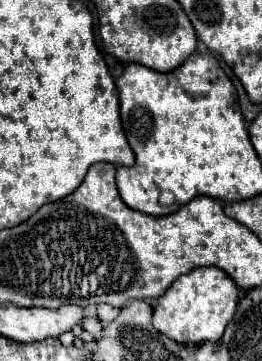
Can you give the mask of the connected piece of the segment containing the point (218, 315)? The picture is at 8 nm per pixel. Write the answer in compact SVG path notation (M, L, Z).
M201 266L185 276L179 276L169 290L157 298L157 306L153 310L153 326L165 334L167 338L187 344L199 342L217 342L223 336L225 326L233 318L233 312L239 302L237 284L227 272L213 266Z

